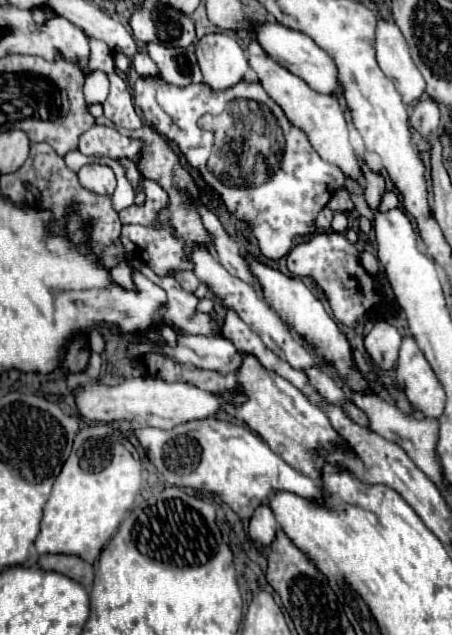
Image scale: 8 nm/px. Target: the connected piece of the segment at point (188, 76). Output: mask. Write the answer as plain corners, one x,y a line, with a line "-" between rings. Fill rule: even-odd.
148,42
146,54
158,66
158,78
174,86
188,86
202,82
202,72
196,62
196,54
190,48
172,48

